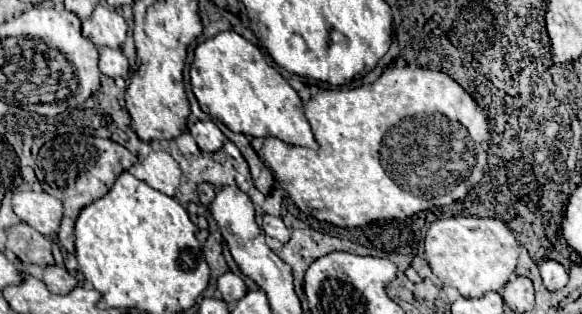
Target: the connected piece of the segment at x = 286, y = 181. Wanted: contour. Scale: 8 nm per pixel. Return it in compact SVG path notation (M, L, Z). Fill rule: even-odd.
M398 57L376 82L354 89L320 89L304 103L304 110L320 150L266 138L258 156L270 166L300 212L310 214L316 220L342 228L362 226L374 220L402 220L432 206L448 206L454 200L464 198L468 190L482 180L490 144L488 118L476 100L444 72L412 66ZM372 138L382 140L374 144Z

